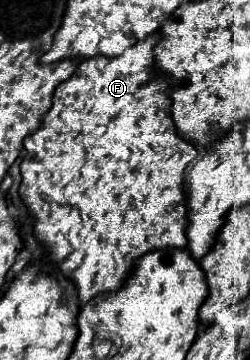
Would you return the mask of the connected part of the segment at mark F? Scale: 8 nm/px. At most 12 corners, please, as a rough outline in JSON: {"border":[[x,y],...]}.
{"border":[[154,32],[86,58],[26,136],[20,196],[80,306],[184,248]]}

